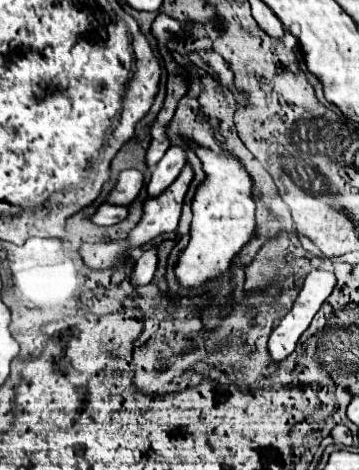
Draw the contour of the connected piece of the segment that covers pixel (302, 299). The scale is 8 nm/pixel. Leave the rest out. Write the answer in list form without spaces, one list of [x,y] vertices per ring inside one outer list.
[[[311,270],[305,278],[305,284],[293,302],[293,308],[269,336],[269,356],[275,364],[283,362],[297,346],[301,334],[309,328],[315,312],[329,298],[335,286],[335,276],[325,270]]]

